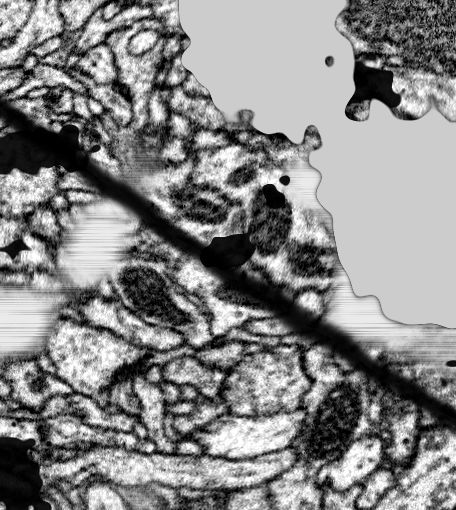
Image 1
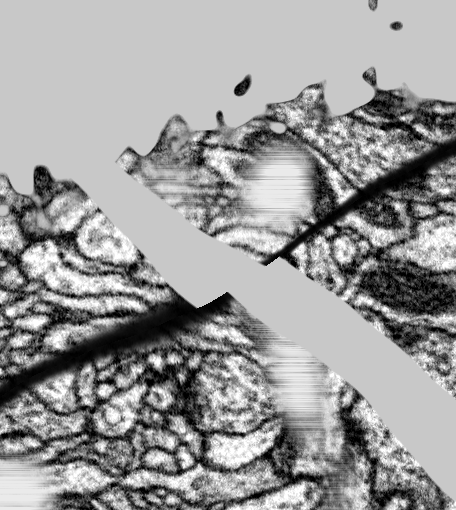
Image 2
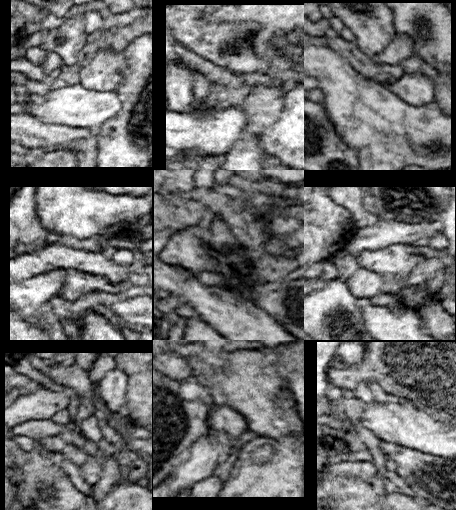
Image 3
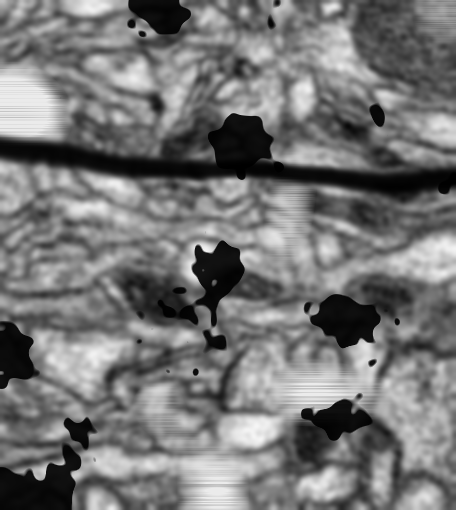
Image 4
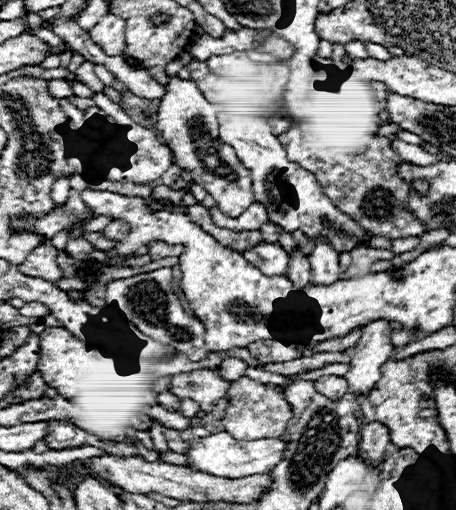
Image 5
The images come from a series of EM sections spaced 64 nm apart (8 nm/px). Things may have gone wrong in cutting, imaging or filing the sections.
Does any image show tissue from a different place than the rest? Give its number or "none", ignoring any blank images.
none

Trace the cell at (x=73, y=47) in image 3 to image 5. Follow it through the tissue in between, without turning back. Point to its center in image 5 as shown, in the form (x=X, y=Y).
(x=206, y=387)

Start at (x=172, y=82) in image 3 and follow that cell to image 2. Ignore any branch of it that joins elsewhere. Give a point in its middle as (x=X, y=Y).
(x=346, y=254)

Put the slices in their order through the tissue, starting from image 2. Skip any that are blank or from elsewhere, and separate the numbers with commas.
2, 4, 1, 5, 3

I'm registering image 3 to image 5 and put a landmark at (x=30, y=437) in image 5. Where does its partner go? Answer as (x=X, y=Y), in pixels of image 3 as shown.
(x=44, y=290)

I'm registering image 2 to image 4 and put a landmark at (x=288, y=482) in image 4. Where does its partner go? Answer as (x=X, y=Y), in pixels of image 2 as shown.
(x=264, y=501)

